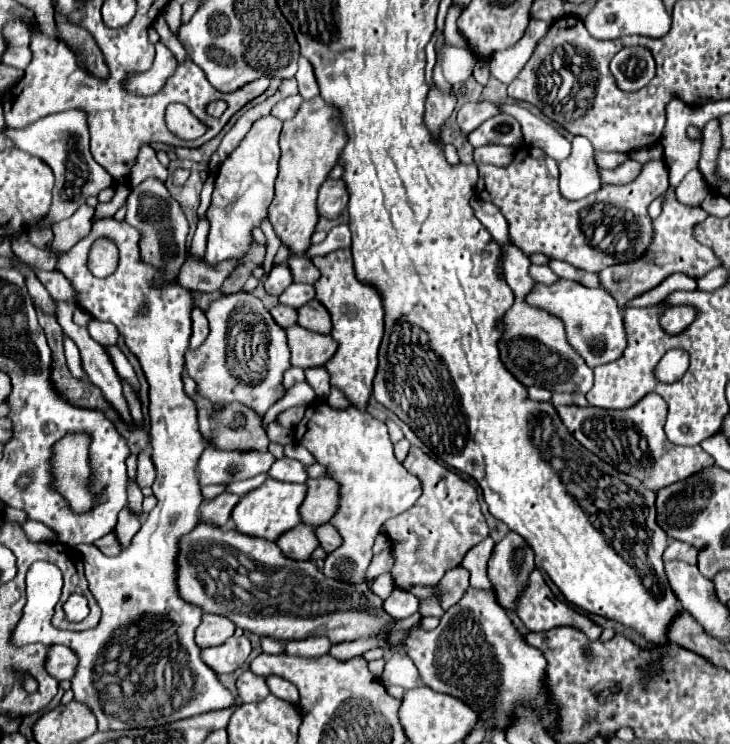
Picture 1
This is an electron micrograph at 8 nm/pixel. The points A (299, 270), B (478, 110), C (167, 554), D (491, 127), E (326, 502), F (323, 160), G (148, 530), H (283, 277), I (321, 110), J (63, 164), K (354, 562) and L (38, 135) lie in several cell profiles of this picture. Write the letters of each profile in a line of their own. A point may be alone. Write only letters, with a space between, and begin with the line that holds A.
A
B
C G
D
E
F I
H
J L
K

